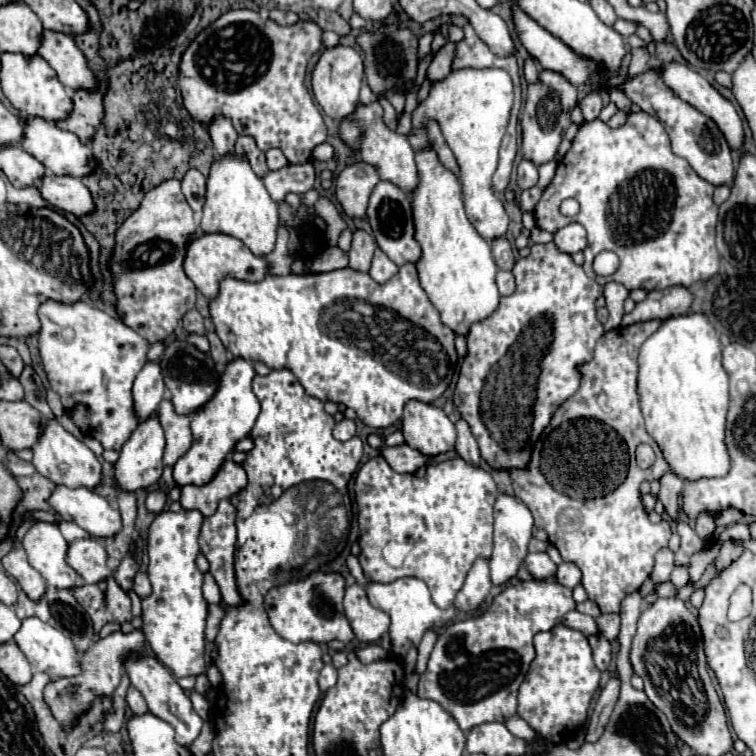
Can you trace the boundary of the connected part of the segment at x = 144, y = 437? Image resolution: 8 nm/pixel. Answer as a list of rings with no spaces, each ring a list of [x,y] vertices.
[[[153,414],[147,420],[139,422],[139,426],[133,430],[133,434],[119,452],[119,460],[115,464],[115,478],[119,482],[119,488],[127,492],[135,492],[139,488],[147,488],[153,482],[157,482],[163,472],[163,450],[165,450],[163,428],[159,424],[157,414]]]

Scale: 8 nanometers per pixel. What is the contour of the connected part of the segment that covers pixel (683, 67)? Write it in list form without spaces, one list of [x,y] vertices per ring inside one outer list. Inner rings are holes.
[[[657,64],[657,68],[661,70],[661,76],[665,80],[665,84],[679,94],[679,98],[683,98],[685,102],[689,102],[693,108],[697,108],[701,114],[705,114],[707,118],[711,118],[719,130],[723,132],[723,136],[727,138],[727,144],[731,146],[731,150],[741,150],[743,148],[743,142],[745,142],[745,134],[743,134],[743,124],[741,124],[741,118],[735,110],[735,106],[725,98],[721,96],[699,72],[691,70],[687,64]]]

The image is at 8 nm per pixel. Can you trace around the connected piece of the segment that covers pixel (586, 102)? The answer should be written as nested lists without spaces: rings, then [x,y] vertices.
[[[595,88],[591,94],[587,94],[587,96],[579,102],[579,108],[581,108],[581,112],[583,112],[585,122],[595,120],[595,118],[599,116],[601,108],[603,108],[603,100],[601,100],[601,96],[599,96],[599,88]]]

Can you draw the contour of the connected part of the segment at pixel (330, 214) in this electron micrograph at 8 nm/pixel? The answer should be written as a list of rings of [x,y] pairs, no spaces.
[[[319,198],[317,204],[315,204],[315,212],[317,216],[321,216],[325,222],[327,222],[327,230],[325,230],[325,236],[329,240],[331,246],[337,244],[337,238],[341,234],[341,230],[345,230],[345,222],[343,222],[343,216],[341,212],[327,200],[327,198]]]

